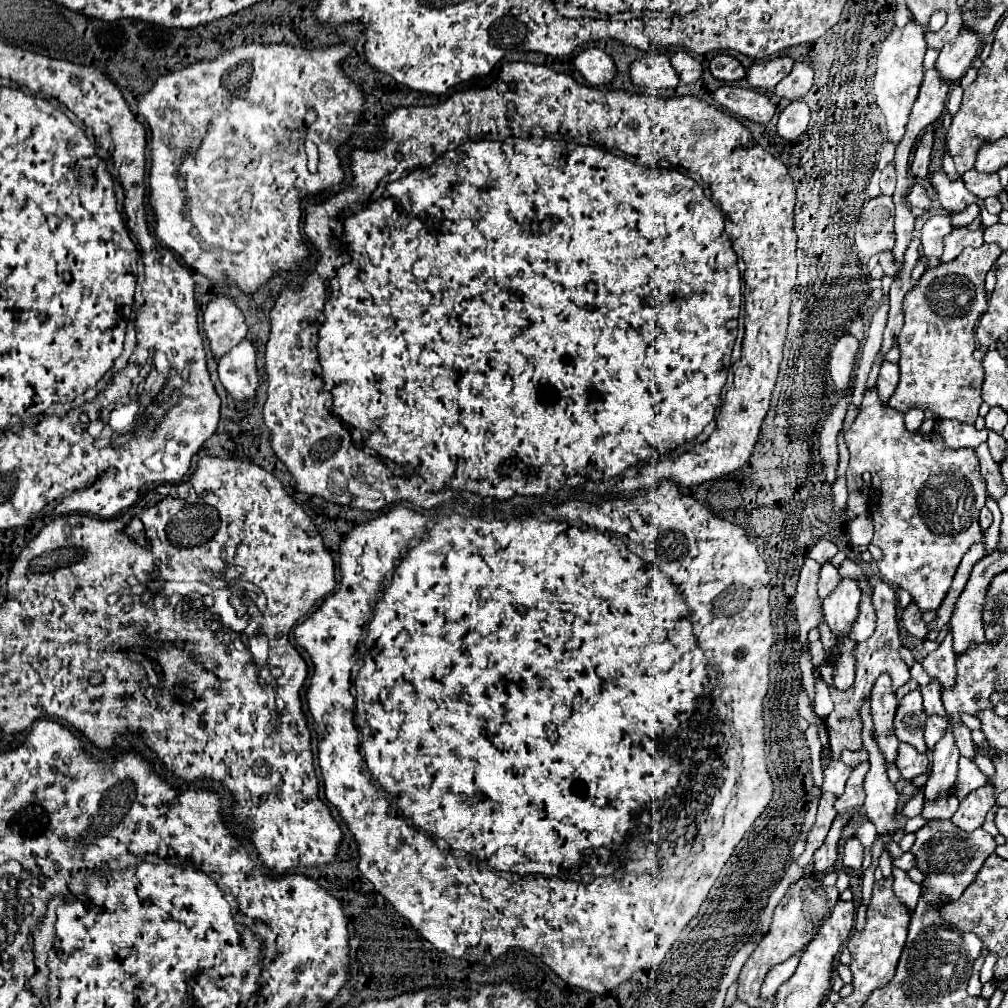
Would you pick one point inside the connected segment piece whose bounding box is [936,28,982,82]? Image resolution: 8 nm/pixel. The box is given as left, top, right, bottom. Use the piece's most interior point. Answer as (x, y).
(955, 58)

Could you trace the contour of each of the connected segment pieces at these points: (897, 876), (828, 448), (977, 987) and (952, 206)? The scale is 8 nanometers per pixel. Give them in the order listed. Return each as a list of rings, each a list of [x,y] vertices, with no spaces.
[[[892,868],[892,876],[894,876],[894,894],[896,898],[906,904],[910,910],[916,908],[916,902],[920,898],[920,884],[912,882],[908,872],[900,870],[900,868]]]
[[[844,394],[832,412],[826,416],[822,428],[820,428],[820,466],[824,470],[824,476],[828,484],[832,486],[836,480],[836,470],[838,470],[838,432],[842,430],[842,422],[846,418],[848,406],[852,402],[852,394]]]
[[[979,956],[972,966],[972,976],[968,982],[967,992],[971,996],[981,996],[982,983],[979,978],[979,972],[984,963],[984,957]]]
[[[936,172],[932,176],[932,184],[934,184],[934,190],[938,192],[942,208],[946,208],[950,214],[958,214],[968,204],[976,202],[976,198],[966,190],[966,186],[964,186],[962,180],[950,182],[944,172]]]

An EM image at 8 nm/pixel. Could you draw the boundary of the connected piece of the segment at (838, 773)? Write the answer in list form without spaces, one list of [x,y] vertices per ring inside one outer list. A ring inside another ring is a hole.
[[[842,760],[840,762],[830,762],[830,766],[824,770],[822,790],[840,796],[844,792],[844,786],[846,786],[846,780],[848,780],[850,772],[852,772],[852,766],[844,764]]]

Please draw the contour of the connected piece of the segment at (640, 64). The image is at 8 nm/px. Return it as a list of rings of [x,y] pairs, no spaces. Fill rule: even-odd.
[[[646,54],[642,60],[636,60],[630,68],[630,80],[642,88],[676,88],[678,74],[670,64],[670,58],[664,54]]]

